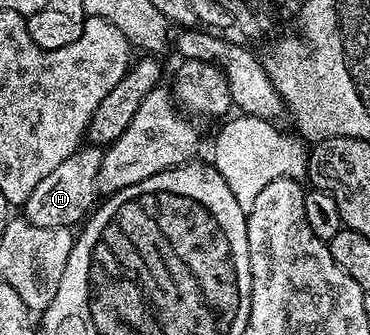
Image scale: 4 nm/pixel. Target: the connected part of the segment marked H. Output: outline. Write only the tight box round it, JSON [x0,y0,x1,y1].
[23,144,102,228]

